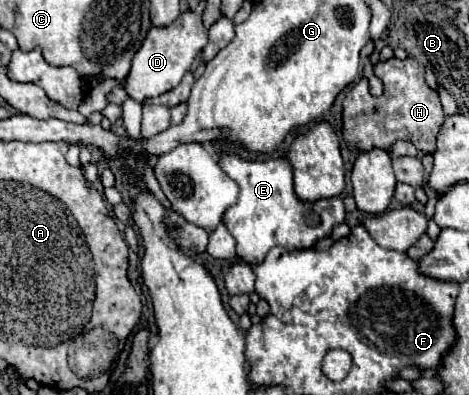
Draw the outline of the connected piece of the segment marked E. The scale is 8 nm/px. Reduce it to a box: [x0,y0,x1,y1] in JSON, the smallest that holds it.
[220,153,344,265]

